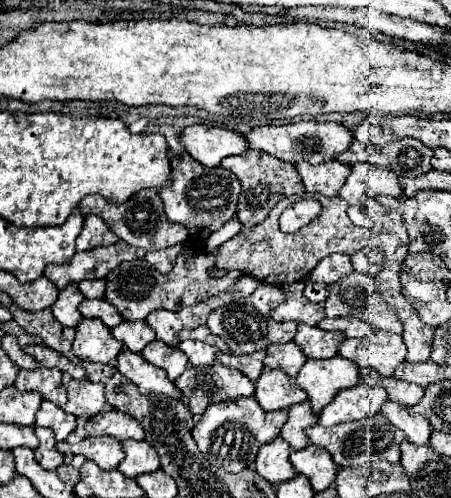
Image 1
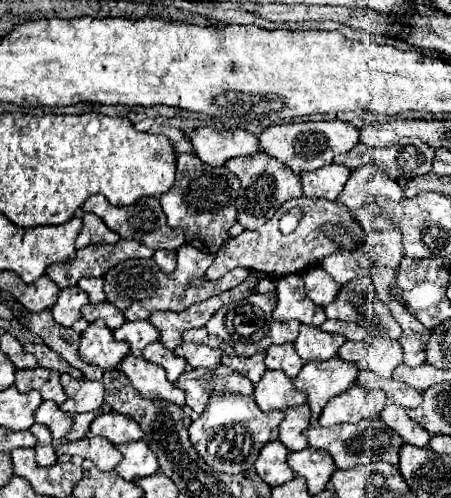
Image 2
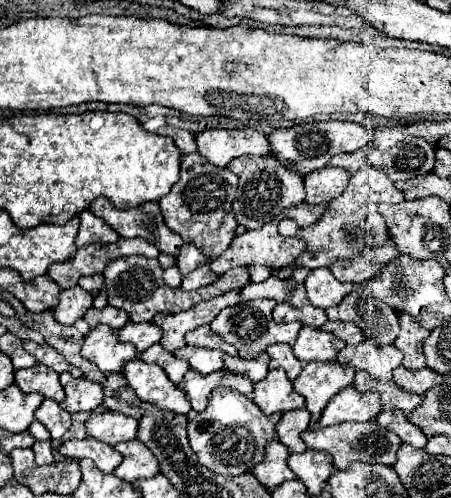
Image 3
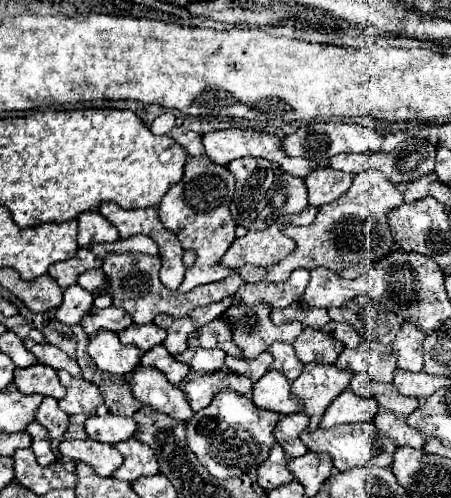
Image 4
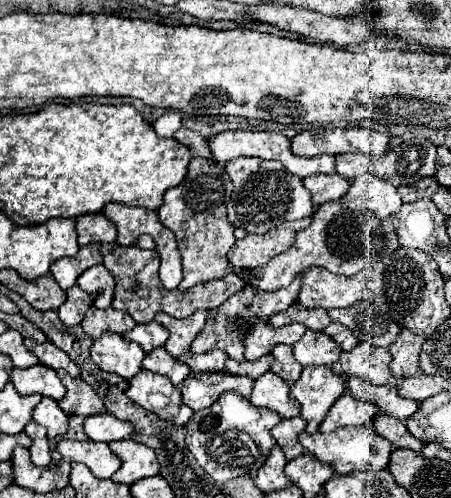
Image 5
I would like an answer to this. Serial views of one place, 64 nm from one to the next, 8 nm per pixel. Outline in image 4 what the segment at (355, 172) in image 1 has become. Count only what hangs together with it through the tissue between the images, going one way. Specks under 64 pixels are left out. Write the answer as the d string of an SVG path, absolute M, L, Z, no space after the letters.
M364 170L356 174L348 192L344 192L336 202L324 204L310 226L292 226L292 224L282 226L282 232L288 232L288 236L296 240L298 248L282 262L268 266L266 280L284 282L290 278L290 274L296 268L302 268L302 266L304 268L324 266L330 270L342 270L362 260L378 262L380 258L390 254L390 246L394 244L390 226L386 220L386 212L400 204L404 204L402 194L382 172Z

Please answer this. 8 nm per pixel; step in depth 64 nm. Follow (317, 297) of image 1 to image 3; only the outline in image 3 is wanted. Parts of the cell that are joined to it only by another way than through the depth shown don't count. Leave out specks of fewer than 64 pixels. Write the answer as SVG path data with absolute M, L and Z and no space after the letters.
M328 268L310 270L304 280L304 286L308 292L308 300L324 310L336 306L352 288L356 288L356 284L344 284L336 280Z

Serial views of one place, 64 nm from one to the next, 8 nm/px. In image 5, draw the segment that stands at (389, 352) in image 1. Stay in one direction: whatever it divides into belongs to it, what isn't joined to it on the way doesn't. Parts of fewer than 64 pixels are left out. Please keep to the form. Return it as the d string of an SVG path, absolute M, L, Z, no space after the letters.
M360 342L356 348L342 352L340 360L332 364L332 370L336 374L358 376L372 384L382 386L382 384L390 384L390 380L392 380L390 362L392 362L392 356L390 356L388 348Z

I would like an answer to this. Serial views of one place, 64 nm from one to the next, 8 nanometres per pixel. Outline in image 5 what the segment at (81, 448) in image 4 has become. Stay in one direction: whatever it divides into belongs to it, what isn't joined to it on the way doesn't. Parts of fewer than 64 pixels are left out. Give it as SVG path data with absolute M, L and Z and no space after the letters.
M60 440L56 448L64 460L86 464L96 478L110 478L120 468L120 458L102 442Z

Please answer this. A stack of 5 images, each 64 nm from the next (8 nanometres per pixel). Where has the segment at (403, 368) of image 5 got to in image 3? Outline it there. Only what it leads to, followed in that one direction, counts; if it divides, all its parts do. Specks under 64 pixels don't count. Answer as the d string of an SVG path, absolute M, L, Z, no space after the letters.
M398 312L398 320L400 320L400 336L396 338L394 344L404 354L402 364L410 370L424 368L426 358L422 354L422 344L430 336L430 332L426 328L422 328L416 320L412 320L412 316L408 316L406 312Z

